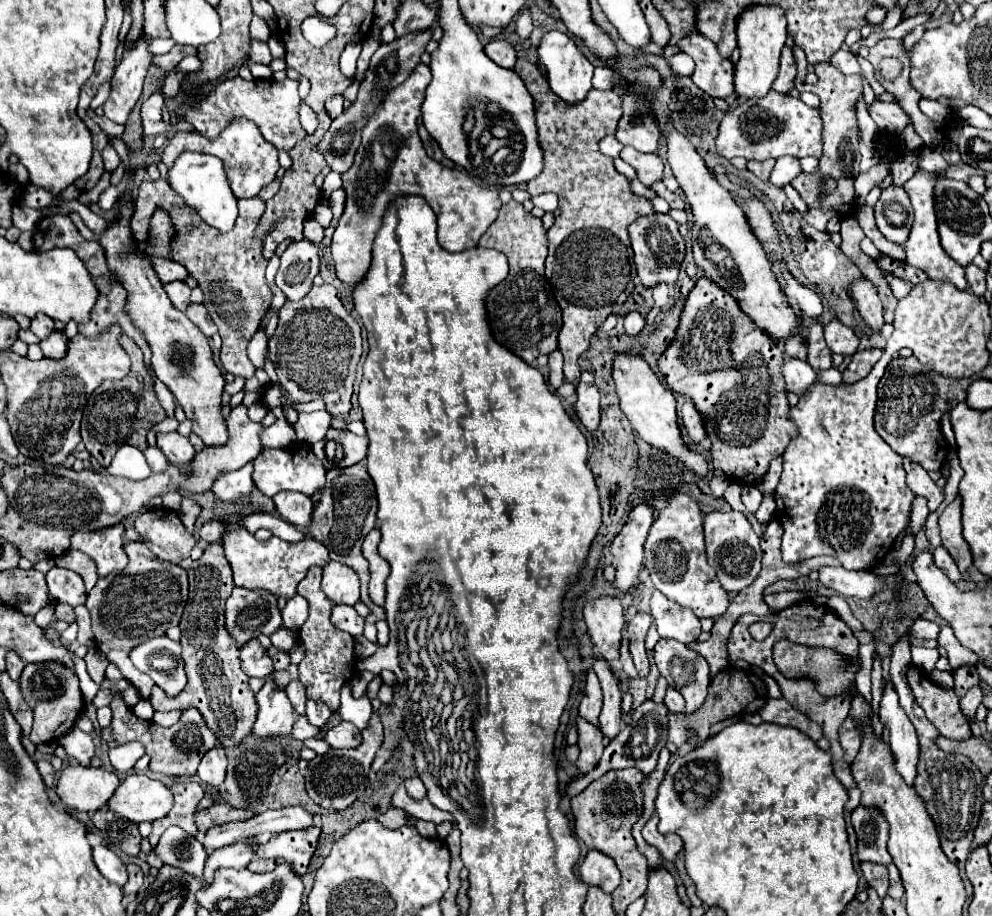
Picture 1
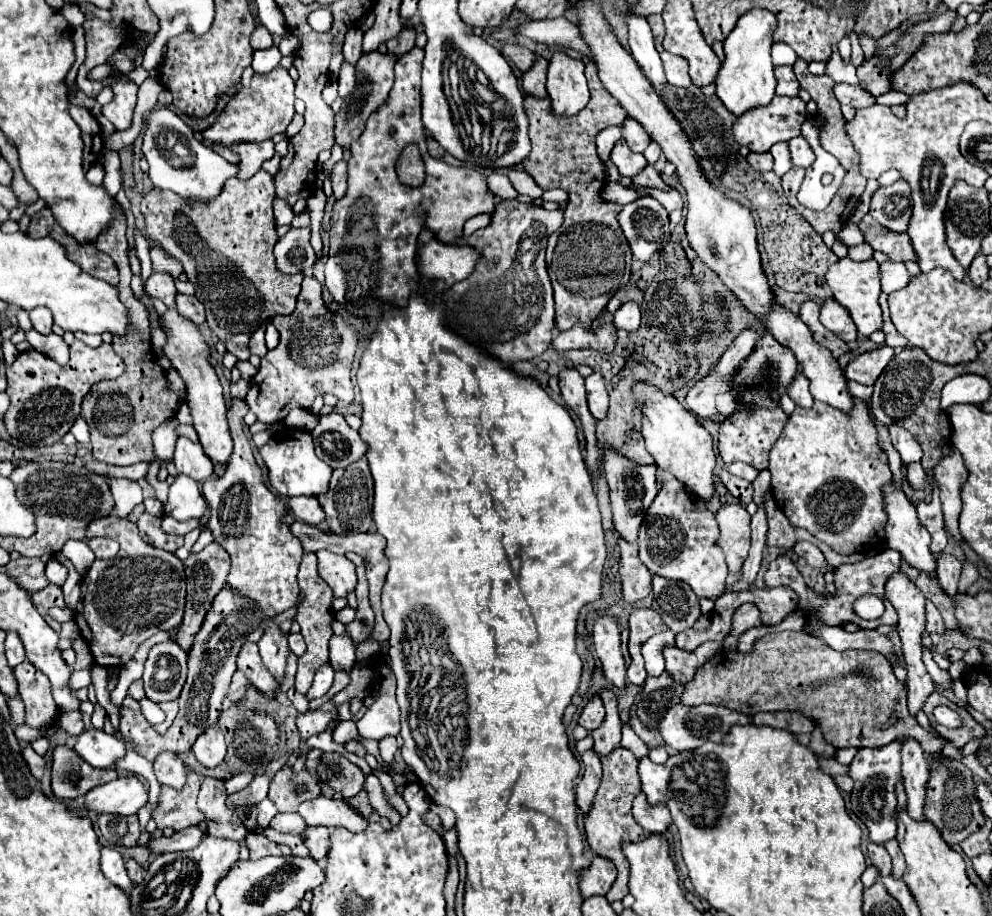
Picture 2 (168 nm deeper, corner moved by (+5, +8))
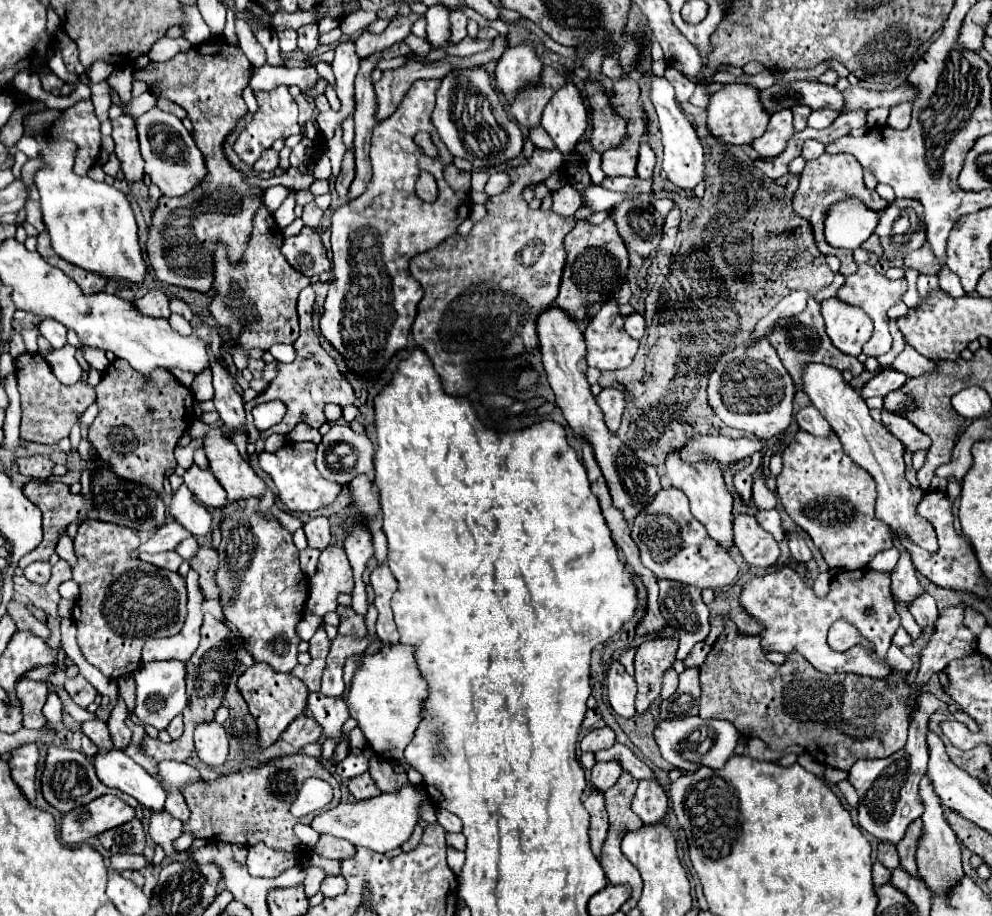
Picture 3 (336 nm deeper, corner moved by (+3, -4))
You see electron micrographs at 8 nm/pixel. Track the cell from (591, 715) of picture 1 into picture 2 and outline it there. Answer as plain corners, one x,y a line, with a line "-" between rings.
592,697
590,703
584,707
578,723
586,729
586,731
594,731
602,725
606,717
606,711
604,711
604,705
602,705
602,699
600,697

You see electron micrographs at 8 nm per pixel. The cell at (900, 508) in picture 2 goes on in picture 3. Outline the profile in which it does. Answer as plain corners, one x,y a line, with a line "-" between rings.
808,363
802,367
802,381
804,381
802,391
810,397
812,405
820,411
820,415
830,423
834,433
840,437
844,451
850,455
852,461
856,461
862,469
866,469
874,477
878,485
876,517
884,521
898,537
904,535
918,547
934,553
938,549
934,529
924,517
916,513
916,507
924,497
924,491
912,487
904,477
904,459
902,459
904,445
882,425
872,421
864,399
844,381
840,371
822,363

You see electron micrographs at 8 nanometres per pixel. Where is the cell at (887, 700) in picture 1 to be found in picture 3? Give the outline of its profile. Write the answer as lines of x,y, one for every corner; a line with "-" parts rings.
922,775
920,779
920,799
924,805
924,813
922,813
922,835
918,841
918,851
916,851
916,863
918,863
918,871
922,875
922,879
928,883
930,889
946,893
954,883
958,883
958,879
964,875
962,865
960,865
960,845
958,839
954,835
954,831
950,829
950,825
944,819
944,809
940,799
934,793
932,781
928,779
928,775

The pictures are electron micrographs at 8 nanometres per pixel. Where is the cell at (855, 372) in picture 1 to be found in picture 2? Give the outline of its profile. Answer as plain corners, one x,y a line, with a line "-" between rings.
886,345
870,351
870,353
858,355
854,361
848,363
846,377
850,381
862,383
862,385
874,385
878,375
886,369
886,363
890,363
892,357
894,357
894,349
890,349

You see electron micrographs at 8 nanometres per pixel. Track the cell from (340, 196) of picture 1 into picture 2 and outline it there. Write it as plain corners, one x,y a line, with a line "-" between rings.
338,161
332,169
332,189
334,189
334,197
340,199
346,193
346,177
348,177
348,169
346,169
346,161

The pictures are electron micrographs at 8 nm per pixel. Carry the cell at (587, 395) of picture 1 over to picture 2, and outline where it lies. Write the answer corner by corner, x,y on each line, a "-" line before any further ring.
592,373
586,377
586,391
588,391
588,407
596,419
604,419
608,411
608,391
604,385
604,377
600,373

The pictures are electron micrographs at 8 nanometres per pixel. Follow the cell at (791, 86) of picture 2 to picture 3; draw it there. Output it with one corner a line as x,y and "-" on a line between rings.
794,105
792,107
792,115
794,115
794,129
796,131
802,131
804,127
806,127
806,119
808,119
808,115
810,115
810,107
806,107
806,105

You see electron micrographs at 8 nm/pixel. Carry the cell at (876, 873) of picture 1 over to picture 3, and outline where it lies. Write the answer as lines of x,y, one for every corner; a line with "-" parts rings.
880,843
878,845
878,861
884,863
886,869
894,871
898,867
898,855
896,855
896,847
890,843

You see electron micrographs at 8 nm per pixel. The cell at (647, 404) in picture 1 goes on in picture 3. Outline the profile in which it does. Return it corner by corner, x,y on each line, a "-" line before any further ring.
674,449
666,455
666,479
672,487
686,493
690,499
690,511
692,515
706,527
708,535
716,539
722,547
732,545
732,495
728,493
720,467
714,459
704,459
698,463
686,463
680,457
680,449

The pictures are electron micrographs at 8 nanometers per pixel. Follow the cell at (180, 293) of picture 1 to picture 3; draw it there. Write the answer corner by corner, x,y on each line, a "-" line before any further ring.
152,289
148,291
144,297
136,299
136,309
144,315
152,315
152,317
164,317
168,319
170,317
170,297
162,291
162,289

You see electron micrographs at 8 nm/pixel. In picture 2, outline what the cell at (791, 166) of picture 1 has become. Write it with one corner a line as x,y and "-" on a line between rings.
802,135
790,139
788,145
790,145
790,155
792,155
792,163
794,163
794,165
800,165
800,167
812,165
814,153
812,153
810,145
806,143
806,139
804,139

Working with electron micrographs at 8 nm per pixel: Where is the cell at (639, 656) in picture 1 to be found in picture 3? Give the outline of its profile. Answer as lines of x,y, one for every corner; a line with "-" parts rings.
656,637
652,641
644,641
634,659
636,667
636,711
642,713
650,707
650,703
660,695
662,673
674,663
676,659
678,641
674,637

